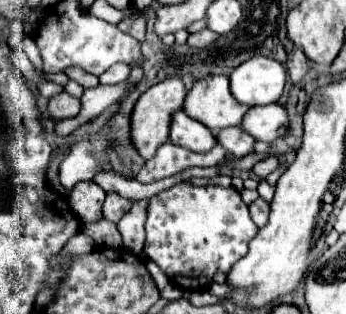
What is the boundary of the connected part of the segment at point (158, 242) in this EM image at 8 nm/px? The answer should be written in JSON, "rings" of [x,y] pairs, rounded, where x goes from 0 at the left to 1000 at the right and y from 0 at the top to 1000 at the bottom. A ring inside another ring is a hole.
{"rings":[[[514,583],[434,634],[422,704],[422,780],[416,806],[486,876],[497,901],[538,927],[601,927],[624,863],[665,869],[676,838],[717,799],[711,774],[734,755],[734,710],[717,685],[717,659],[676,596],[590,589],[561,596],[549,583]]]}

